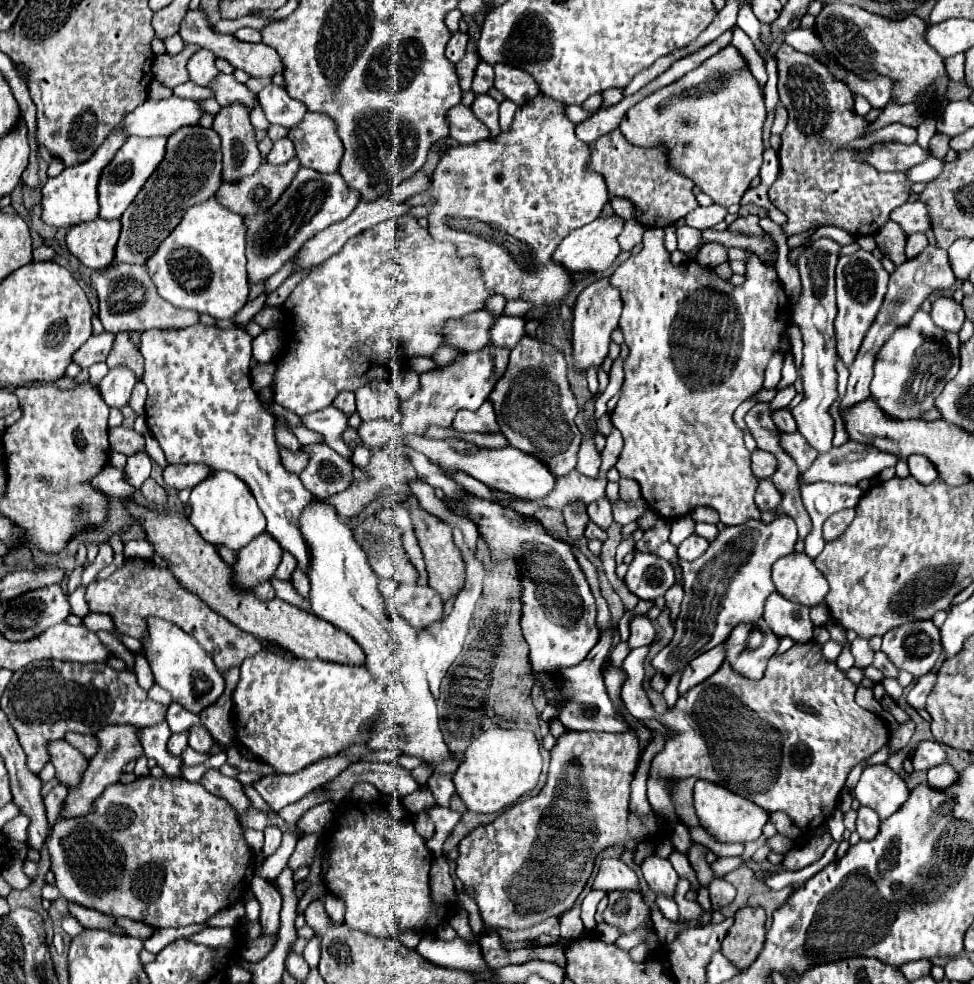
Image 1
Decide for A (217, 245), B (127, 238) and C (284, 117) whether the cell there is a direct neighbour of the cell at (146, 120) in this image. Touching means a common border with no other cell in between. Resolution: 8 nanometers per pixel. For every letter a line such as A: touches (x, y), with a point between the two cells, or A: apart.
A: apart
B: touches (182, 127)
C: apart

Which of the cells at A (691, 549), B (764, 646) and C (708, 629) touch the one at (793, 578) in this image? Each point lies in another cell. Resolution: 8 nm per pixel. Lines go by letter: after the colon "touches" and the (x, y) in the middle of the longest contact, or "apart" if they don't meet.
A: apart
B: apart
C: touches (772, 566)

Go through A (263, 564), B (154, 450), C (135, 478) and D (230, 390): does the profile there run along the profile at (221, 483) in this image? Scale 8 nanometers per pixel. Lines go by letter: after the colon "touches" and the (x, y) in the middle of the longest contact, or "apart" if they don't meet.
A: touches (250, 541)
B: apart
C: apart
D: touches (250, 493)

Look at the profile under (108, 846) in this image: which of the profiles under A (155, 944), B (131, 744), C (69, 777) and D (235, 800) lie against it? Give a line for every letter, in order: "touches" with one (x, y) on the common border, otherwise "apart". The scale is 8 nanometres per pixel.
A: touches (179, 926)
B: touches (92, 806)
C: apart
D: touches (218, 797)

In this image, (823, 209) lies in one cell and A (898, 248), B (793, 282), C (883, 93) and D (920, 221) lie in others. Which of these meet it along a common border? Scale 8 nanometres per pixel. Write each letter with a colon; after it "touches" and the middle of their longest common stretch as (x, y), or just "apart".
A: touches (880, 227)
B: touches (782, 232)
C: touches (849, 88)
D: touches (894, 208)

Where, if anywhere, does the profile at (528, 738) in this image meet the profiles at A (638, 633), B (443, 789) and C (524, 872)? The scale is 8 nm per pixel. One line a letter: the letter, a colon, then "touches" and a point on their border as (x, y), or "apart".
A: apart
B: touches (453, 784)
C: touches (507, 807)

